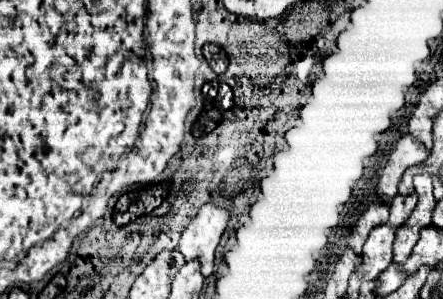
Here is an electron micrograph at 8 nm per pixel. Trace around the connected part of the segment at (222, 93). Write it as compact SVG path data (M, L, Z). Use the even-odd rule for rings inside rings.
M219 80L216 81L217 97L216 99L220 102L220 107L222 109L231 109L233 108L233 90L232 88Z

